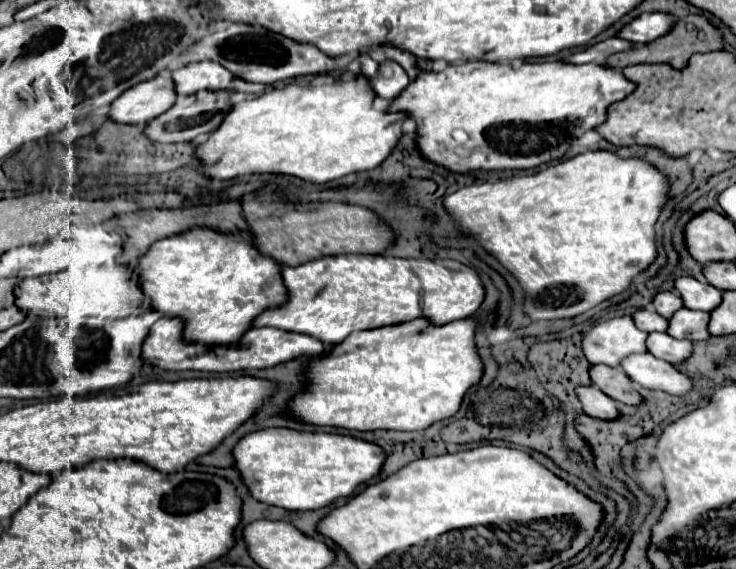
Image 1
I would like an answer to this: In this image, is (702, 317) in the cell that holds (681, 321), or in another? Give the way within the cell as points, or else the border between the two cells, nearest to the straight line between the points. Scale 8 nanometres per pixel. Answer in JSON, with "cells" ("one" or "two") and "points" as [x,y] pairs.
{"cells":"one","points":[[692,324]]}

